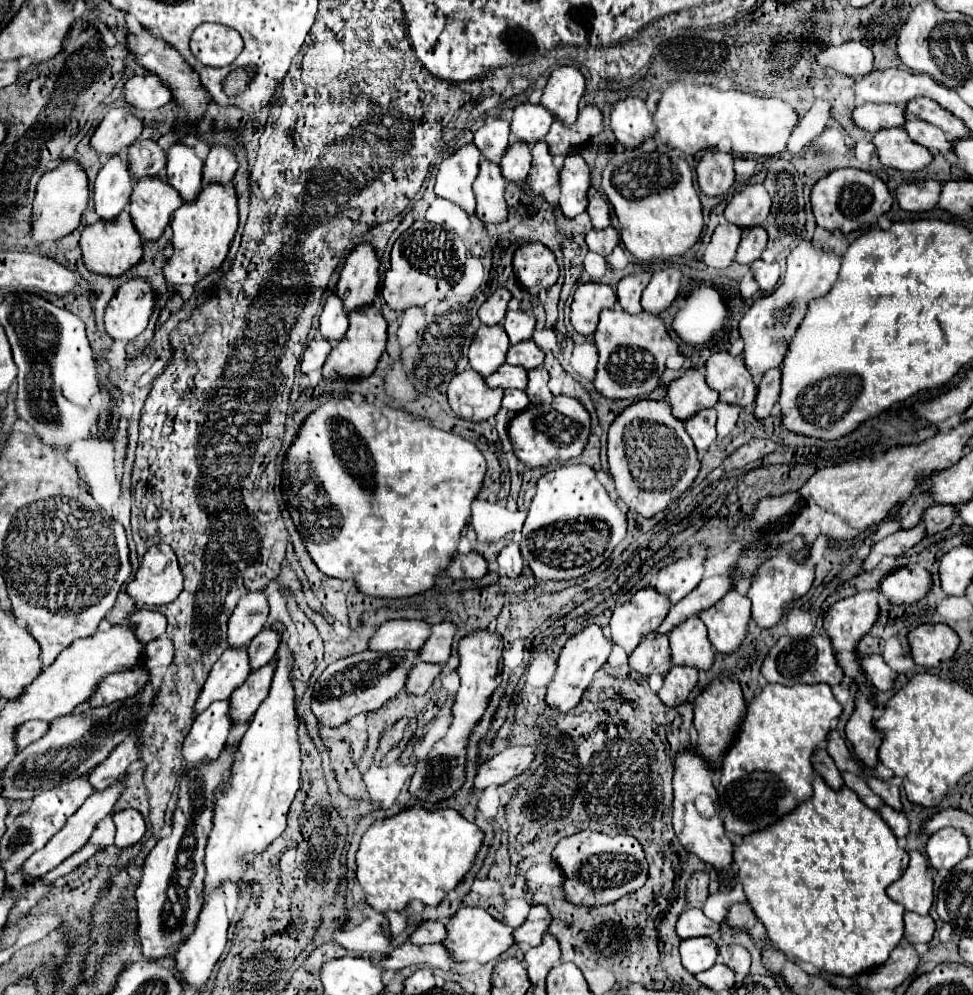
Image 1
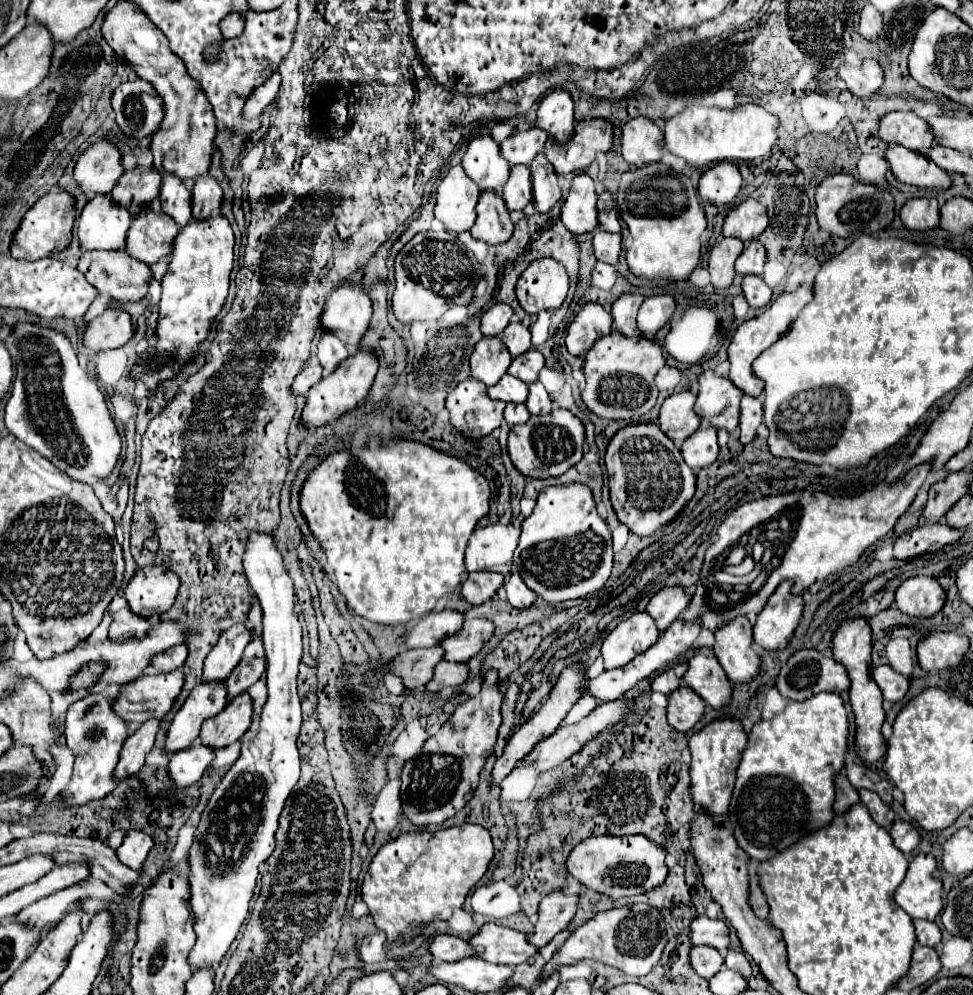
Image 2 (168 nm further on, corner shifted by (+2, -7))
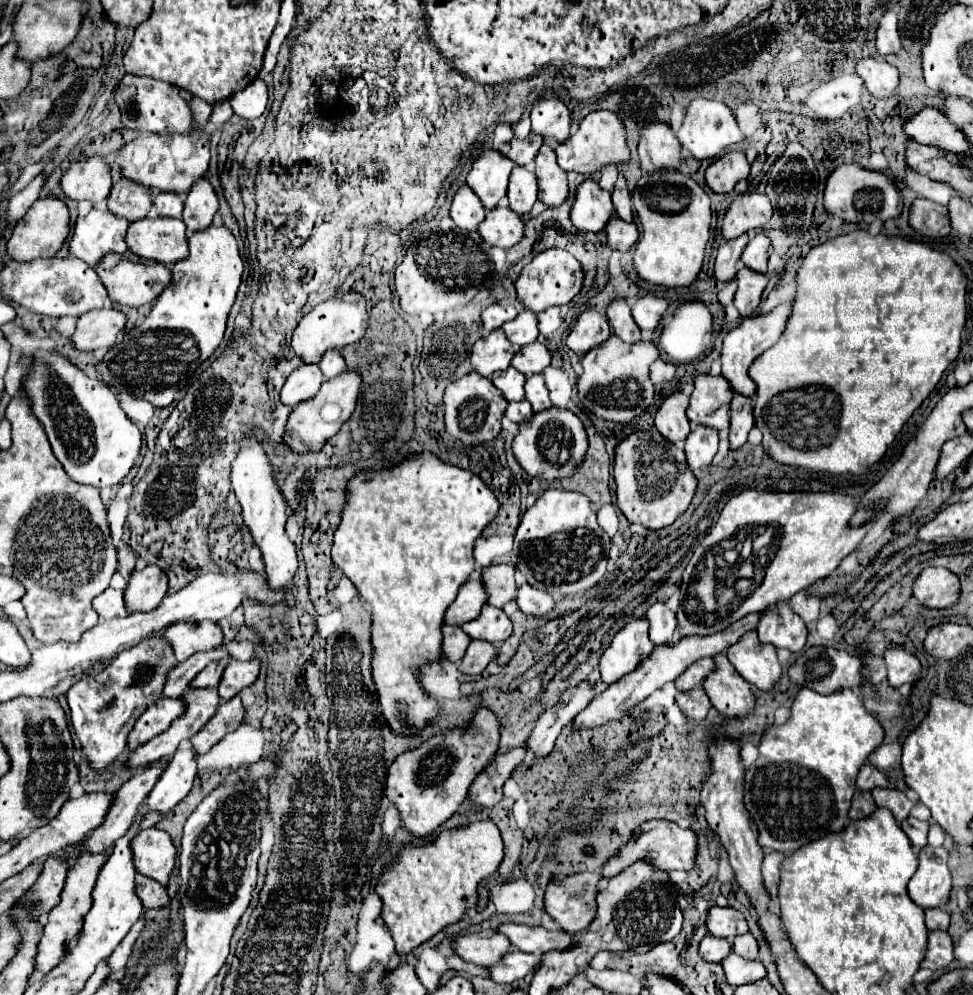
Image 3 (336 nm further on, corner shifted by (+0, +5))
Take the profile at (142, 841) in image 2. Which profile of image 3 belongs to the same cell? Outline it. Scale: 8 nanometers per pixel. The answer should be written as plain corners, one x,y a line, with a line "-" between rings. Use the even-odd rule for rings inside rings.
158,828
140,830
132,840
134,864
140,874
154,878
162,886
168,886
174,862
176,862
176,846
168,832

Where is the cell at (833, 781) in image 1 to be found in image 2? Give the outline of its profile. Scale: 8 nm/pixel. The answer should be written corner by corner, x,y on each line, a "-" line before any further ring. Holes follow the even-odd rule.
844,772
836,774
836,802
834,802
834,812
836,814
840,814
840,812
844,814
858,800
860,800
858,792
856,792
856,788
852,788
852,784
846,778
846,774

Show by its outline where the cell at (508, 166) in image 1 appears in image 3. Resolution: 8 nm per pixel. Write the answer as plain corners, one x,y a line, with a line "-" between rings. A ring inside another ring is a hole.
514,166
508,186
508,208
520,216
528,214
538,198
536,174
524,166

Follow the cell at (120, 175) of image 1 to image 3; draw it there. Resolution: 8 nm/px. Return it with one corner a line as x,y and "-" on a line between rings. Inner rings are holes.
92,208
92,212
86,216
86,218
78,218
76,226
74,226
74,236
70,240
70,256
74,258
80,258
84,260
86,264
90,264
92,268
96,268
96,264
104,258
104,254
108,252
114,252
114,254
124,254
126,252
126,242
124,242
124,236
126,236
126,228
128,228
128,222
122,220
122,218
116,218
114,214
106,212
102,214
100,210

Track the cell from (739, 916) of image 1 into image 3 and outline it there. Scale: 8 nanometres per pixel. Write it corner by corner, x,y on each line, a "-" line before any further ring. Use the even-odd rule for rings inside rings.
770,852
766,854
764,862
762,862
762,876
764,876
764,886
770,892
772,898
778,896
778,882
780,882
780,864
786,858
786,854
778,854
778,852

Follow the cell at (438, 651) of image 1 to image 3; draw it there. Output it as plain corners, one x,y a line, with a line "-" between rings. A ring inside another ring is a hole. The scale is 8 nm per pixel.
484,604
482,614
476,620
466,622
462,628
466,634
470,634
470,638
488,640
494,644
502,644
512,634
510,618
500,608
494,608
490,604

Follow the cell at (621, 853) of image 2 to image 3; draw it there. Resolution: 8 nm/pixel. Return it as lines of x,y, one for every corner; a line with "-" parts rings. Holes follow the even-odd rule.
652,820
640,826
640,830
630,838
630,842
620,850
618,858
608,860
608,864
602,870
602,876
612,878
618,876
626,866
630,866
632,862
640,860
640,858
648,858
648,862
652,862
656,868
660,870
692,870
694,862
696,862
696,854
698,854
698,836
692,830
684,830
674,822
668,820

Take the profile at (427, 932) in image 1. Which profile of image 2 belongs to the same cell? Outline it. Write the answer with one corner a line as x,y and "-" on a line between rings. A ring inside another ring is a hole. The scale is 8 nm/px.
450,934
434,936
428,950
436,960
446,960
446,962
456,962
456,960
474,956
474,952
480,952
480,950
468,946
466,940
462,940
458,936
450,936

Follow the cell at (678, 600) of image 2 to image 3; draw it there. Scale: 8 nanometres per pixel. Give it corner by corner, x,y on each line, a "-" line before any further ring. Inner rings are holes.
656,602
648,608
646,620
650,624
650,640
654,642
654,646
666,646
674,642
676,616
662,602

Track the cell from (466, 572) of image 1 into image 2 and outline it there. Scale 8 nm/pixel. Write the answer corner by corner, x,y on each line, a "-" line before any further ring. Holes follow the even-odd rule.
488,570
468,572
460,584
460,592
470,604
478,606
490,600
496,594
496,590
502,586
502,582
504,582
504,576
498,572
488,572

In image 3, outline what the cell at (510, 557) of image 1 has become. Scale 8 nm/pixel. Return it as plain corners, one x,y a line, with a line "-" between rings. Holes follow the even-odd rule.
522,584
522,586
518,588
516,604
520,606
520,610
522,610
524,614
528,614
528,616
536,616
536,618
546,616
546,614
552,612
554,606
556,606
554,598
552,598
546,590
532,588
530,584

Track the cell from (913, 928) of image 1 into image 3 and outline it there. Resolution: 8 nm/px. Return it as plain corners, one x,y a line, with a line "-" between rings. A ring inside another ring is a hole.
926,908
926,926
930,932
934,930
948,930
950,914
940,908

